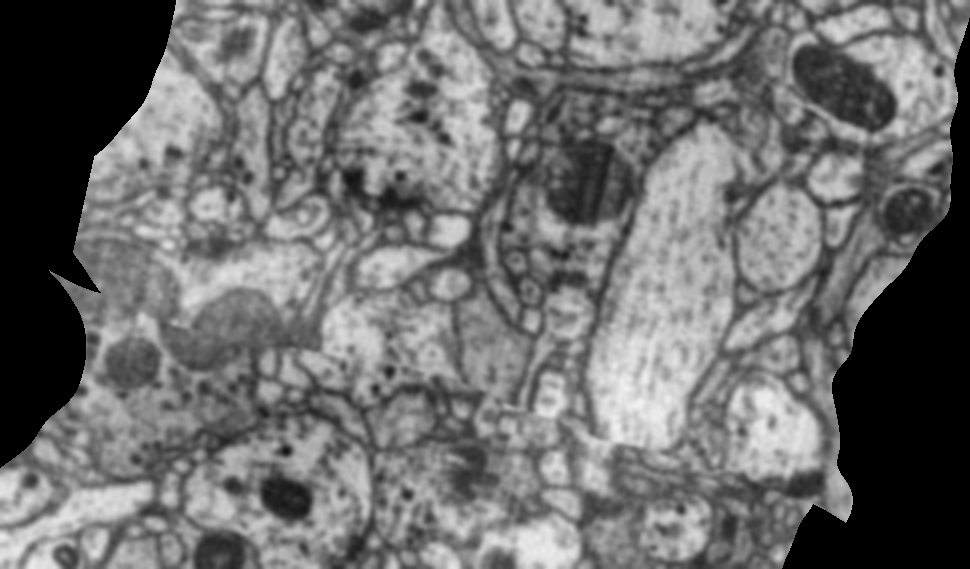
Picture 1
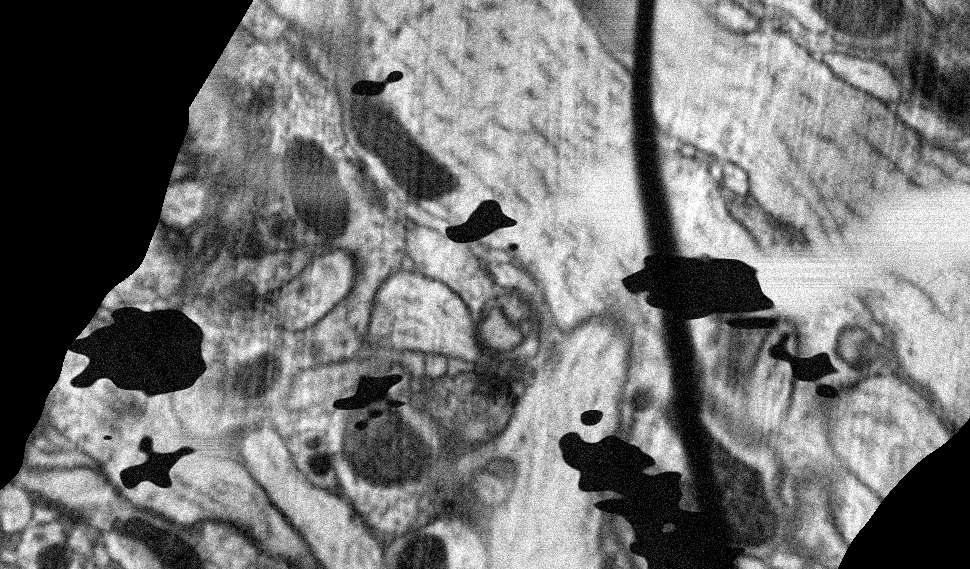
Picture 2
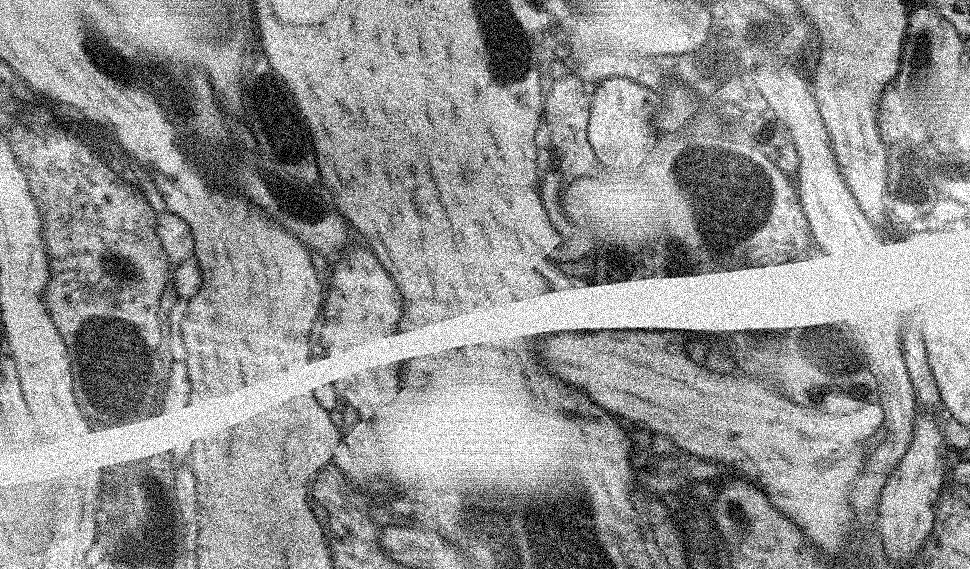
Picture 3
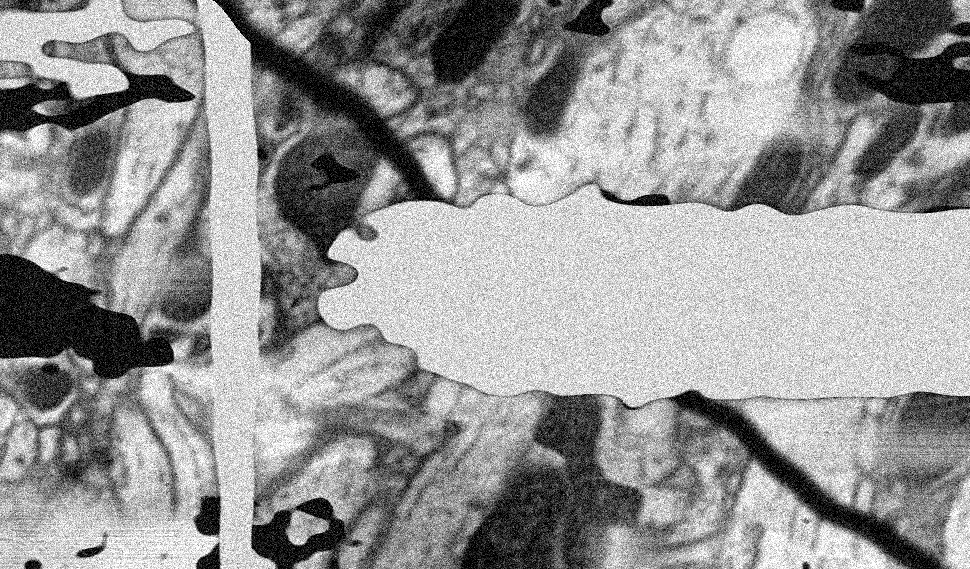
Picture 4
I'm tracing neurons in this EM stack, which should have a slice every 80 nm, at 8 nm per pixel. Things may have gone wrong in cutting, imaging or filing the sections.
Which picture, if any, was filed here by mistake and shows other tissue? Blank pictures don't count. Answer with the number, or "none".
1

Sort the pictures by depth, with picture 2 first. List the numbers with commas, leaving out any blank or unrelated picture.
2, 3, 4

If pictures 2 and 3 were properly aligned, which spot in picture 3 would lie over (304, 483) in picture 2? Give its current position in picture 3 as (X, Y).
(801, 150)

